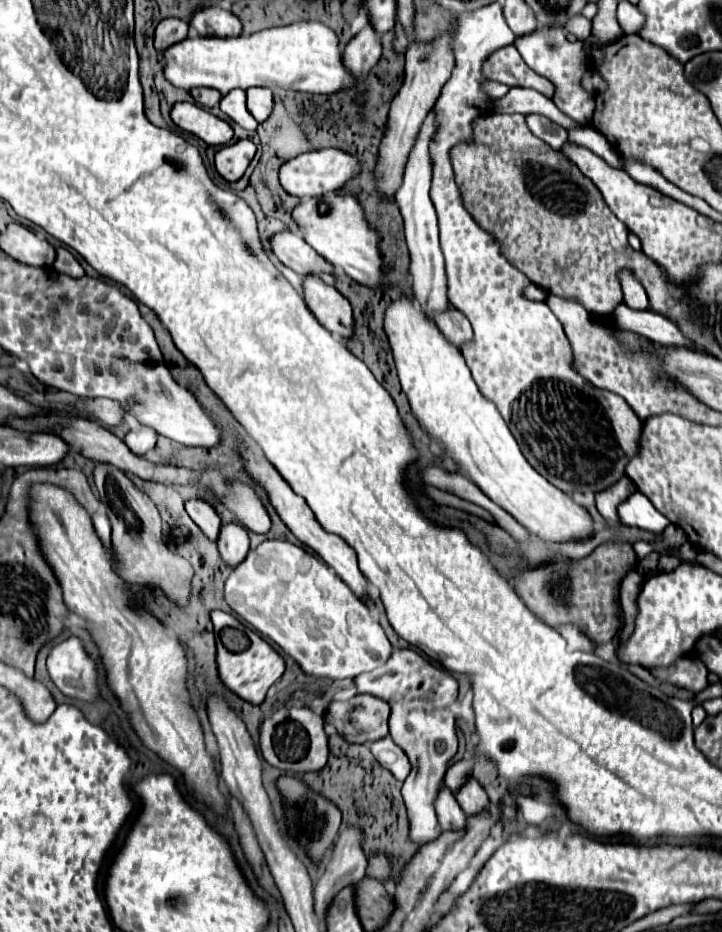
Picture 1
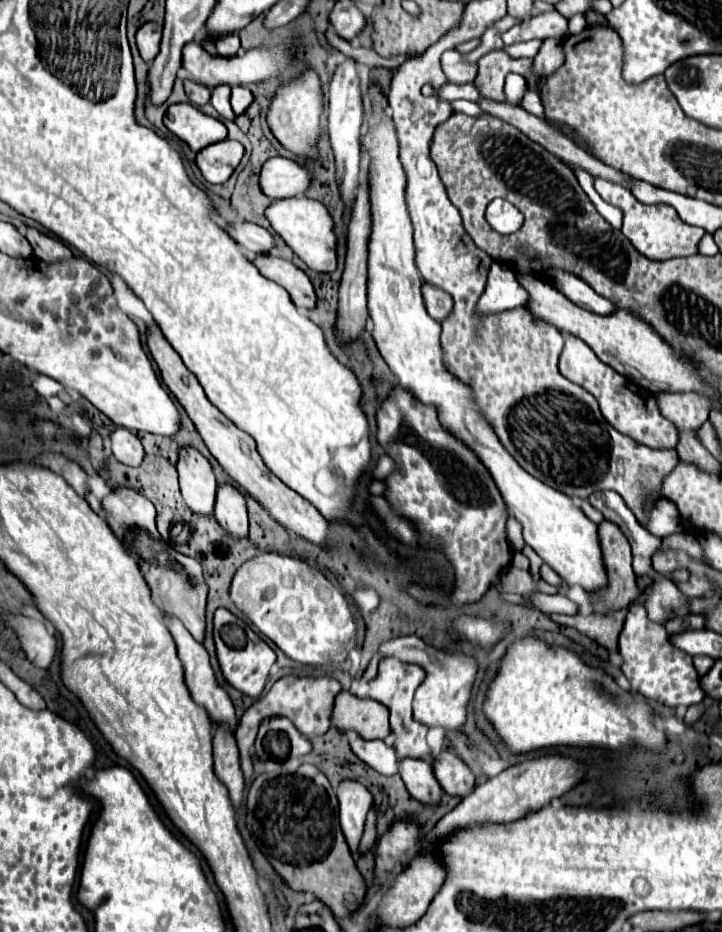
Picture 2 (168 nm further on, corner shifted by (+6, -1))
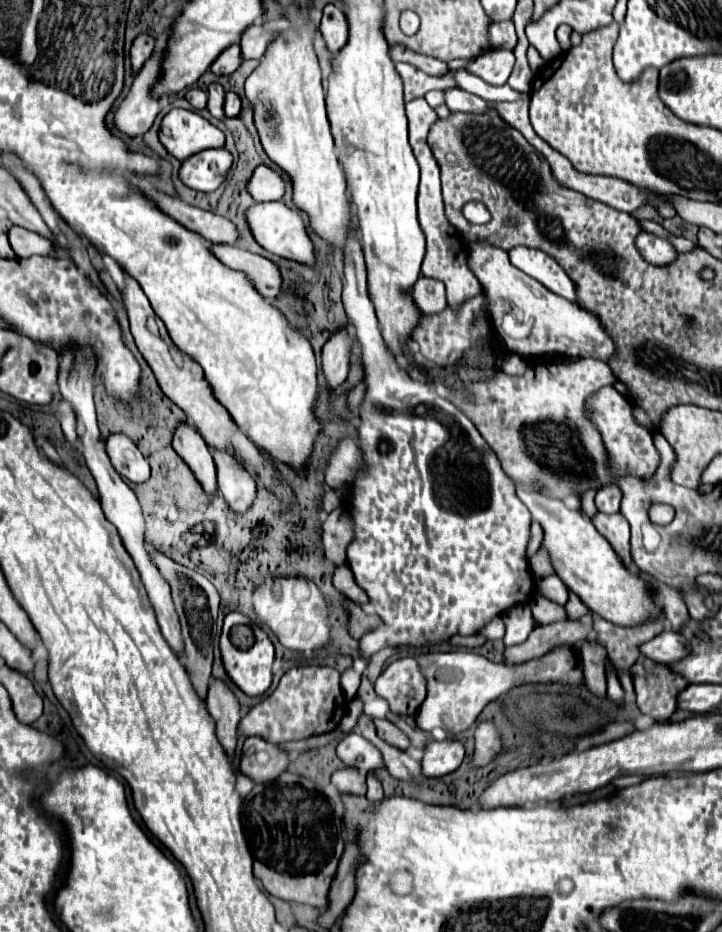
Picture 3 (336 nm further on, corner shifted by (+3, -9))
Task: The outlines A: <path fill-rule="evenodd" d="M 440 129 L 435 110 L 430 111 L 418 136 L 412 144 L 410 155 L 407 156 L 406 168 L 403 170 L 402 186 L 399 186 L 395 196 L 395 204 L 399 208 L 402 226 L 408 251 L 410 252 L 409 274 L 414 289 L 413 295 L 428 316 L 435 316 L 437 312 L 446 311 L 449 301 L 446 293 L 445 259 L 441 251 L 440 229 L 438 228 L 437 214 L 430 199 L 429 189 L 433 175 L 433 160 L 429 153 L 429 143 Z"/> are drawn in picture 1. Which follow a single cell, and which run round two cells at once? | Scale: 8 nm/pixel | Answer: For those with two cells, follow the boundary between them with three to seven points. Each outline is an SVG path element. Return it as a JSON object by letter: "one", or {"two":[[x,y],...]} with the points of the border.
{"A":"one"}

